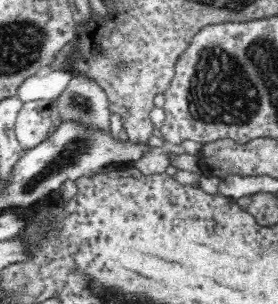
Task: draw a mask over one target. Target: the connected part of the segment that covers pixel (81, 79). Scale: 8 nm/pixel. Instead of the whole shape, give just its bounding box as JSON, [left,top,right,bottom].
[55,73,110,127]

